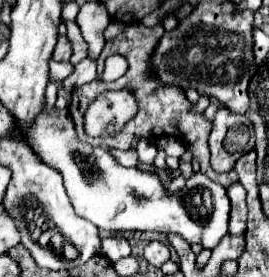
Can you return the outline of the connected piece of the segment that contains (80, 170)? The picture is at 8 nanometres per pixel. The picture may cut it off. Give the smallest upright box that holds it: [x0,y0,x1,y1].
[32,80,230,248]

